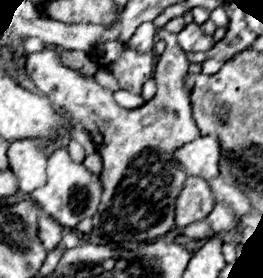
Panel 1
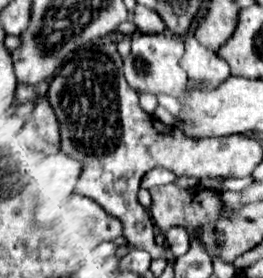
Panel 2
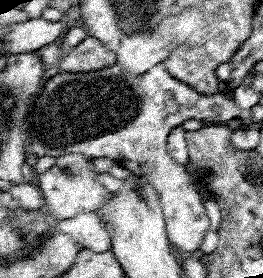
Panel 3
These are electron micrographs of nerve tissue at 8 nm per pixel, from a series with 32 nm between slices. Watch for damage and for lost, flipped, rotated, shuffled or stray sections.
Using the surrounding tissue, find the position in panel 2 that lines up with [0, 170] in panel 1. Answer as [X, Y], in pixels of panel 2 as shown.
[224, 48]

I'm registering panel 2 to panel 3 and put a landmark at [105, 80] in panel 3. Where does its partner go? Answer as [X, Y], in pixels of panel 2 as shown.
[70, 134]

